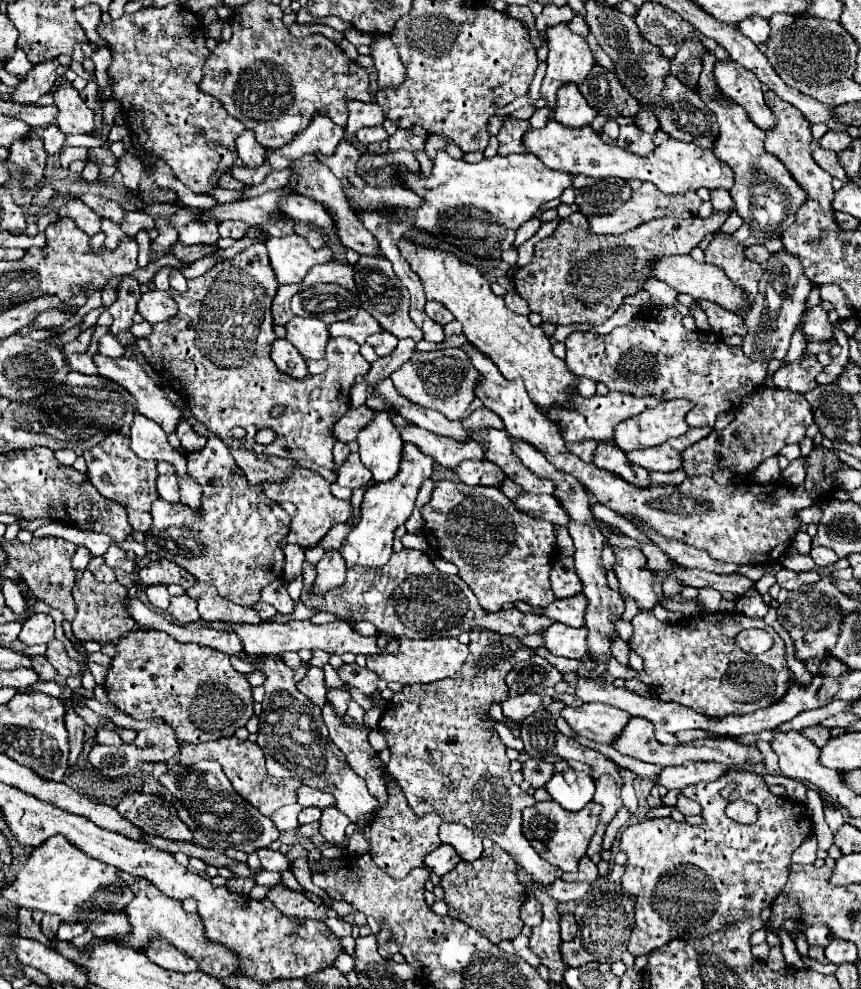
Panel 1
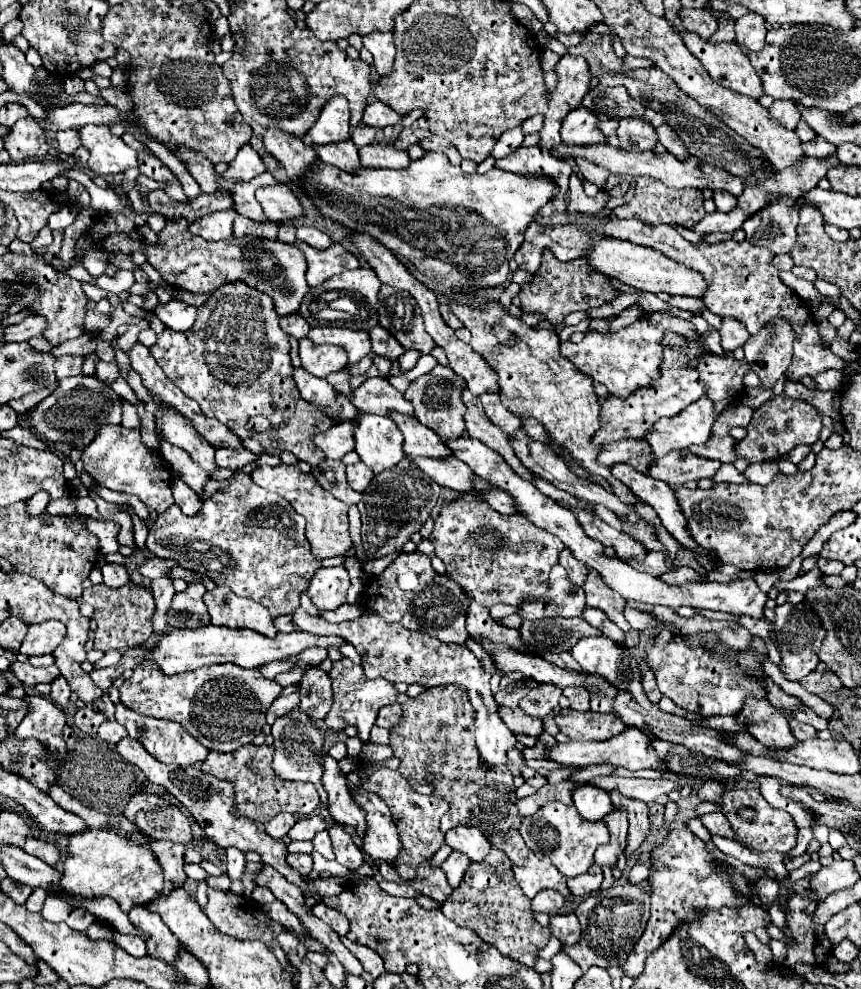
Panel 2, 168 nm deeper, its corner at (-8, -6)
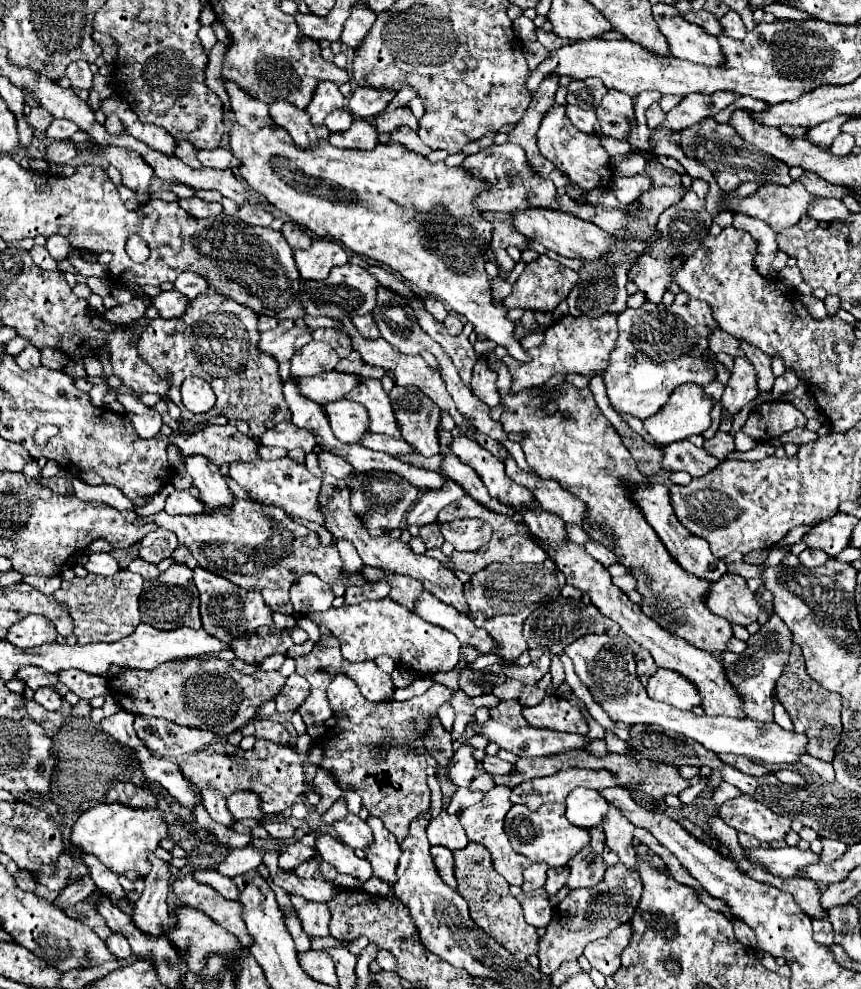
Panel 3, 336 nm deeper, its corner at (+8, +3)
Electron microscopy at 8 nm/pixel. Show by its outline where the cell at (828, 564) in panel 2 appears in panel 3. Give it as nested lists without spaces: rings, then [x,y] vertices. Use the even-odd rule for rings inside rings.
[[[806,548],[804,552],[798,554],[798,560],[800,564],[804,564],[806,568],[816,568],[820,564],[824,564],[828,560],[828,554],[820,552],[820,550],[812,550],[812,548]]]

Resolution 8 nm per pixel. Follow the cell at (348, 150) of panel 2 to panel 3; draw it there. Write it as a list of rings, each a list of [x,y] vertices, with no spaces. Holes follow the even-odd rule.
[[[276,100],[274,104],[270,104],[268,116],[272,118],[272,122],[276,122],[276,126],[288,130],[292,140],[300,146],[306,146],[308,142],[316,142],[320,138],[328,138],[330,134],[326,126],[310,124],[312,120],[304,110],[296,110],[296,106],[284,100]]]

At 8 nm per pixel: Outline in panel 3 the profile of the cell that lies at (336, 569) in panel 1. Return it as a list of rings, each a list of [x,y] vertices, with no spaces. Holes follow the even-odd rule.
[[[316,574],[300,576],[290,588],[290,602],[296,614],[328,610],[332,608],[332,600],[332,588],[320,578],[316,578]]]

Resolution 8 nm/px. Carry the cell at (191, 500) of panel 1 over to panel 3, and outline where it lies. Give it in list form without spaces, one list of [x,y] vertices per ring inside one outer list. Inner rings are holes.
[[[116,394],[116,400],[124,406],[126,416],[132,420],[134,430],[142,436],[142,438],[152,438],[158,434],[160,426],[162,426],[162,418],[154,408],[144,406],[138,398],[130,396],[130,394]]]

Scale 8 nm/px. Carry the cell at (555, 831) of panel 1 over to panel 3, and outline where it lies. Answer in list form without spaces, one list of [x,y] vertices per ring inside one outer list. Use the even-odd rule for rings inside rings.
[[[564,804],[540,806],[536,812],[530,812],[526,806],[512,806],[506,814],[504,828],[514,852],[526,856],[530,862],[546,862],[550,868],[566,866],[568,860],[590,842],[590,834],[586,830],[572,826],[568,818],[564,818]]]

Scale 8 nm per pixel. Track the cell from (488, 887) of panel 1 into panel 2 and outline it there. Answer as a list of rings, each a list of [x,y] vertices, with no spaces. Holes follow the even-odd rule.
[[[492,847],[484,861],[470,863],[460,885],[444,901],[442,913],[456,925],[478,933],[486,943],[492,943],[496,949],[500,949],[500,953],[528,967],[534,965],[536,953],[550,939],[548,929],[534,919],[530,911],[530,899],[522,895],[520,885],[514,881],[508,855],[498,847]]]

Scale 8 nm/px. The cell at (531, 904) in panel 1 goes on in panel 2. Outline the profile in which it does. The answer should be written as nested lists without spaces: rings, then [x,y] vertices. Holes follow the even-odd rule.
[[[540,891],[532,899],[532,913],[548,913],[556,915],[558,909],[564,905],[564,897],[558,891]]]

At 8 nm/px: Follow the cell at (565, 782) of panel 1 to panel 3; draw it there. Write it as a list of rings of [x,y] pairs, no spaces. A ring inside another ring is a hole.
[[[572,790],[572,794],[566,798],[566,818],[574,826],[586,830],[600,828],[608,806],[610,804],[596,790]]]

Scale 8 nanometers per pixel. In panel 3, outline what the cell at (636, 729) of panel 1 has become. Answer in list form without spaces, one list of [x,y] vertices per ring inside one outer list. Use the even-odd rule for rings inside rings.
[[[488,720],[488,722],[472,722],[466,728],[474,730],[474,734],[484,736],[488,742],[498,744],[500,748],[526,758],[526,756],[544,756],[558,754],[560,750],[584,748],[590,738],[580,734],[554,732],[554,730],[536,730],[532,726],[510,728],[506,724]]]

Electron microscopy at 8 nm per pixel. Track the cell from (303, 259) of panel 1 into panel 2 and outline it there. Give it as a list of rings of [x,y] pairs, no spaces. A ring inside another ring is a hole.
[[[294,241],[294,247],[298,247],[306,257],[306,263],[308,263],[306,281],[310,287],[324,283],[326,279],[342,271],[360,267],[358,259],[352,253],[348,253],[342,245],[336,245],[336,243],[330,245],[326,251],[318,251],[304,241]]]

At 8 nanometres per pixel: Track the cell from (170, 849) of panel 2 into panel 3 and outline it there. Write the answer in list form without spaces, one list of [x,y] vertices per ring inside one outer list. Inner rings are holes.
[[[152,854],[152,872],[144,878],[144,892],[132,912],[134,926],[144,930],[144,934],[164,936],[168,932],[168,880],[168,864]]]

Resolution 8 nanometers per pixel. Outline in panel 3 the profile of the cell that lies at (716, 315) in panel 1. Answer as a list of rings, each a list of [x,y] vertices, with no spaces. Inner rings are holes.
[[[716,330],[716,334],[712,334],[710,338],[710,350],[714,354],[720,354],[720,352],[726,352],[728,356],[732,358],[742,358],[744,352],[740,348],[740,342],[736,338],[732,338],[728,332],[724,330]]]

